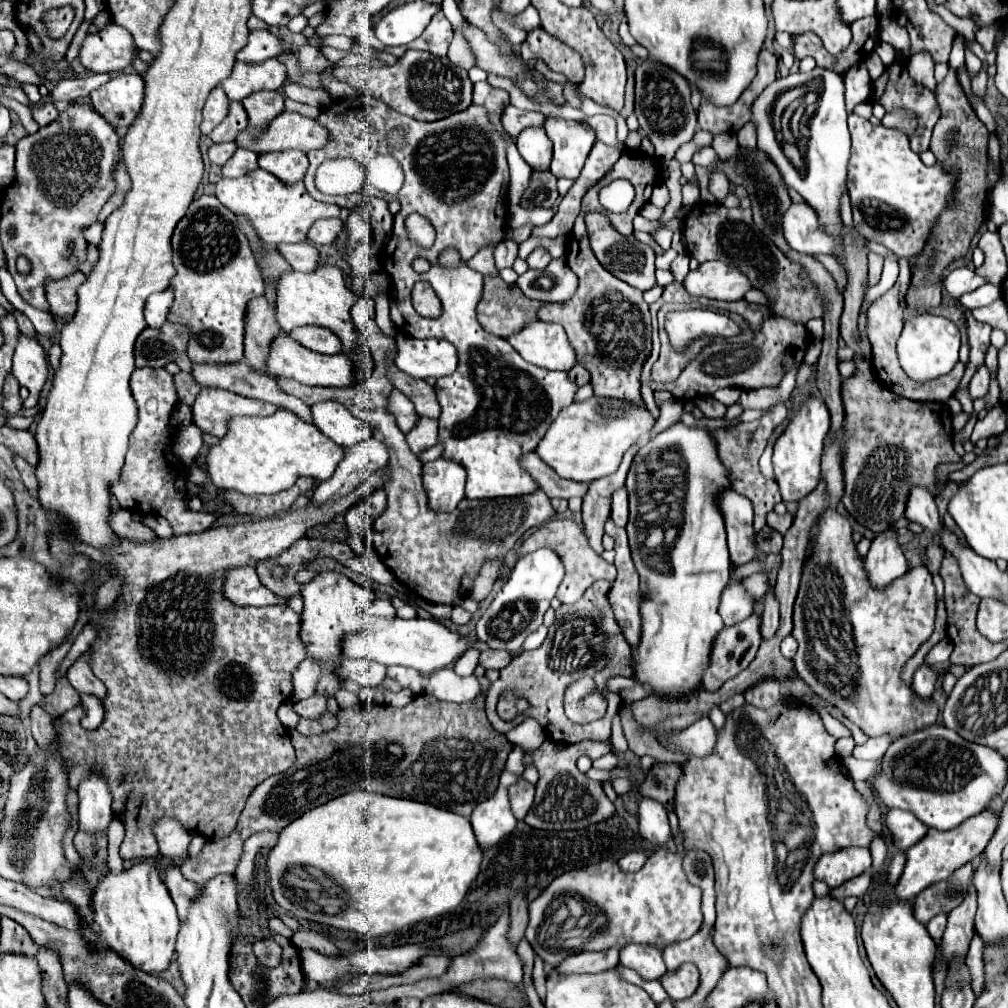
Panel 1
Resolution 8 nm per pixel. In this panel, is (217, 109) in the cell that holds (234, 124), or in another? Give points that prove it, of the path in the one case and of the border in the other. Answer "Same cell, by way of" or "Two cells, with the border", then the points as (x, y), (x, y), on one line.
Two cells, with the border (206, 137), (210, 132), (212, 132), (212, 130), (214, 130), (216, 126), (219, 126), (228, 117), (231, 101)

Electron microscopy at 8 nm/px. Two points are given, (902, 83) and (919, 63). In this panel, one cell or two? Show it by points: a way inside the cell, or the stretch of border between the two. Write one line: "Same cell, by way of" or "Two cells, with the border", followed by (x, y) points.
Two cells, with the border (906, 60), (910, 78), (915, 83), (923, 84), (926, 88), (933, 91)

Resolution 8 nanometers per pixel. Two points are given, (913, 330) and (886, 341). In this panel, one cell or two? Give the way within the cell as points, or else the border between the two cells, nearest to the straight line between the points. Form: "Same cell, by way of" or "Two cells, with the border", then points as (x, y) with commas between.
Two cells, with the border (905, 321), (902, 333), (897, 341), (896, 350), (900, 366), (902, 366), (904, 372), (912, 380), (927, 382), (937, 379), (951, 372), (959, 361)

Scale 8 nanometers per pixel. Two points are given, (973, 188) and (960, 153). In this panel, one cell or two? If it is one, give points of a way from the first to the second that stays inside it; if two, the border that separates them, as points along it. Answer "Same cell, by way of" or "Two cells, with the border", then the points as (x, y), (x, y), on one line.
Same cell, by way of (970, 170)

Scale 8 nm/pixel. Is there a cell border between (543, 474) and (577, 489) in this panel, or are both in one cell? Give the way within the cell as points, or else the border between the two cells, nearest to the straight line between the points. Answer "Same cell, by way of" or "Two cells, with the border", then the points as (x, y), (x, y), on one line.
Same cell, by way of (558, 491)

